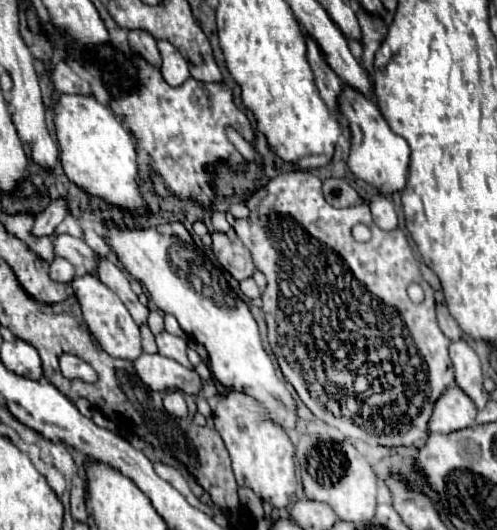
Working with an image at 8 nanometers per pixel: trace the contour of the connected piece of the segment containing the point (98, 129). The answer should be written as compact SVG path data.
M59 95L55 107L53 107L53 121L55 121L55 131L59 139L59 149L61 149L61 165L67 173L67 177L83 187L85 191L107 199L107 203L117 205L121 209L127 209L135 215L145 213L145 203L139 193L139 183L135 181L137 177L137 153L135 153L135 141L127 133L127 129L121 125L121 121L95 97L91 95Z

